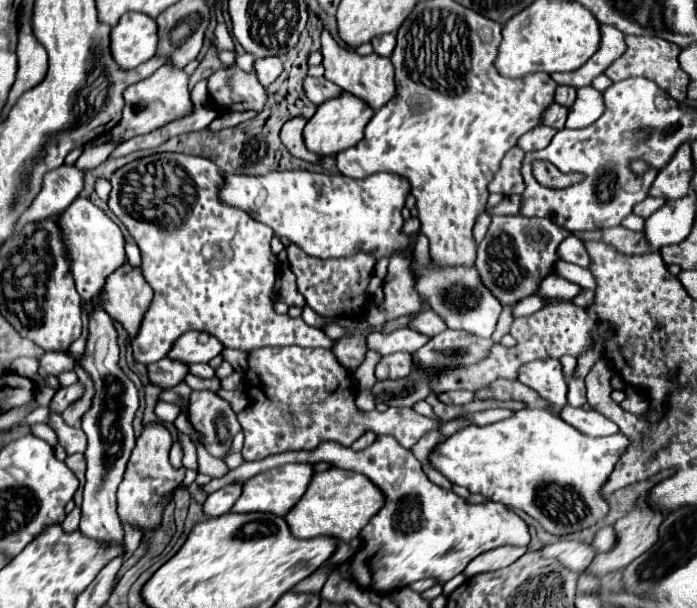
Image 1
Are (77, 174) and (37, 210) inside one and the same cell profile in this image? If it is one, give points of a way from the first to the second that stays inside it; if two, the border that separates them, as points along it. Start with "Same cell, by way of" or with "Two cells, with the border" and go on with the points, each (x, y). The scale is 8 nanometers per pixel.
Same cell, by way of (61, 200)

